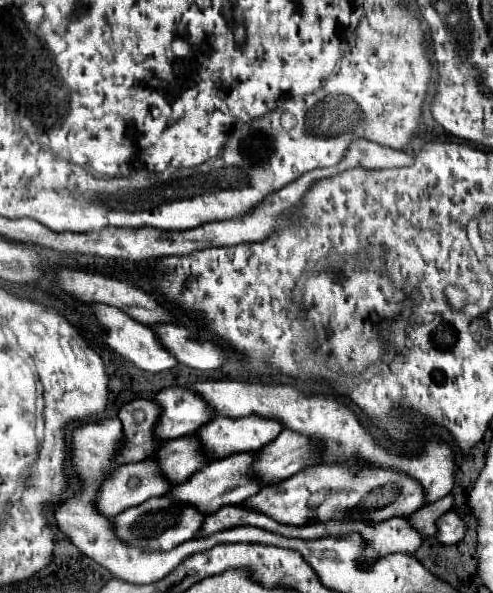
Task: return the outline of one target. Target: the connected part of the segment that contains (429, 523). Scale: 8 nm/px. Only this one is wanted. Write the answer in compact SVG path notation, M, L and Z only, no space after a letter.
M449 494L449 496L441 498L441 500L435 500L435 502L423 506L421 510L413 512L413 514L409 516L409 520L411 520L411 524L413 524L423 536L435 536L435 534L437 534L437 520L439 520L445 512L451 510L453 502L455 502L455 498L453 498L453 494Z

